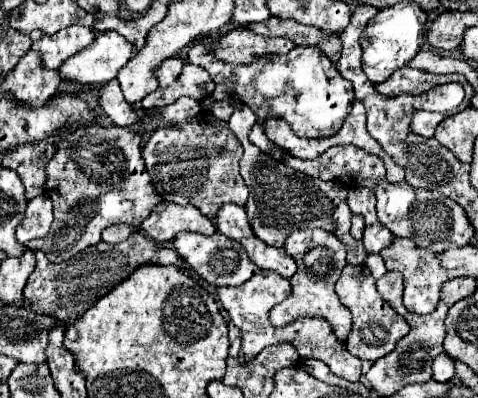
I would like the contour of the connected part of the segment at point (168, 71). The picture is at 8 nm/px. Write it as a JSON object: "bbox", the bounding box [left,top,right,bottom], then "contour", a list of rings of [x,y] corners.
{"bbox":[156,58,184,88],"contour":[[[168,58],[168,60],[164,60],[164,62],[158,66],[158,70],[156,70],[160,88],[168,88],[174,80],[178,80],[182,68],[184,68],[184,60],[182,60],[182,58]]]}

